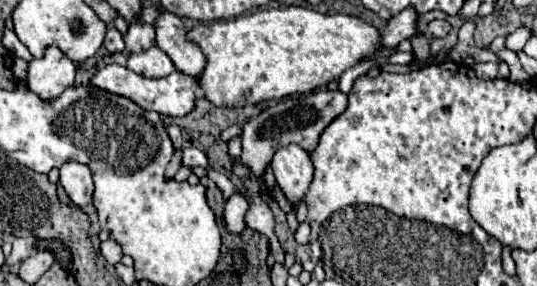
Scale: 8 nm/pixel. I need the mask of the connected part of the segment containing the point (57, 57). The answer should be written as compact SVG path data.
M48 47L42 59L30 61L28 89L44 101L58 99L62 91L74 85L76 63L70 61L58 47Z

